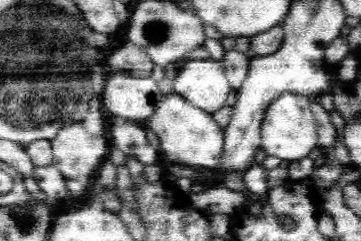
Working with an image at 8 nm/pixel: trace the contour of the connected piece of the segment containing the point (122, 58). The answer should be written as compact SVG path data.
M122 42L122 48L108 56L108 70L112 73L125 72L136 77L151 76L154 63L144 49L129 42Z

